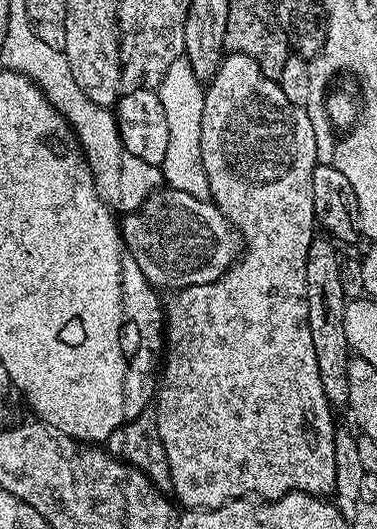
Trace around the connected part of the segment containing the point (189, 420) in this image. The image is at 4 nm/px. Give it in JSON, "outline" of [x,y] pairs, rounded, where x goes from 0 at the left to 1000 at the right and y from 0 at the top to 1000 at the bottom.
{"outline":[[[602,100],[592,108],[586,129],[578,130],[573,144],[544,164],[544,172],[541,227],[531,227],[531,287],[541,302],[541,325],[552,333],[552,348],[557,350],[557,374],[568,388],[578,391],[581,401],[631,437],[639,456],[647,459],[647,471],[639,474],[629,493],[613,501],[610,509],[592,514],[573,531],[531,537],[528,541],[496,541],[493,546],[469,550],[459,558],[462,573],[454,578],[443,577],[435,586],[435,690],[424,699],[424,728],[414,737],[414,767],[419,760],[414,781],[419,784],[419,807],[424,809],[424,832],[435,832],[435,854],[446,862],[451,926],[467,943],[469,955],[499,964],[584,960],[599,949],[621,949],[629,941],[655,940],[663,928],[653,926],[676,926],[684,932],[676,936],[695,945],[724,945],[769,932],[775,926],[793,926],[809,934],[875,938],[883,936],[891,922],[891,847],[886,845],[891,796],[886,798],[883,786],[875,784],[883,783],[881,769],[875,769],[870,756],[859,749],[859,726],[849,726],[849,696],[838,688],[838,665],[828,658],[828,628],[817,622],[817,567],[812,565],[812,493],[817,491],[817,469],[828,461],[833,448],[838,448],[838,414],[833,410],[833,380],[828,378],[828,329],[833,319],[849,310],[849,299],[844,299],[844,261],[833,255],[833,231],[812,217],[814,210],[804,202],[775,197],[764,189],[764,181],[753,181],[745,163],[737,161],[729,149],[700,144],[700,136],[690,136],[690,121],[679,121],[679,113],[668,113],[645,102]]]}

